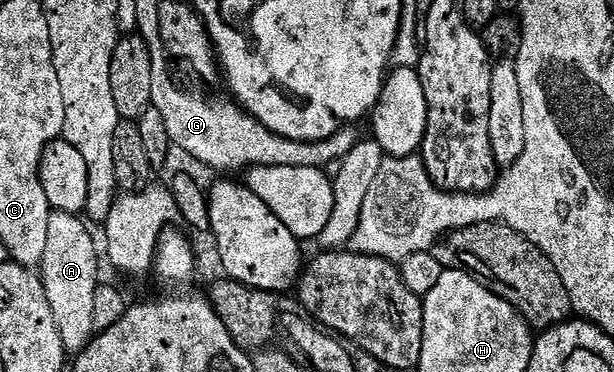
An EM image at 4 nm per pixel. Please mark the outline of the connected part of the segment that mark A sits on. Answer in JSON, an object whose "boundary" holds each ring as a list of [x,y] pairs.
{"boundary":[[[53,211],[50,214],[50,222],[46,229],[46,254],[42,258],[42,262],[38,265],[38,275],[41,280],[44,281],[44,289],[46,290],[46,298],[50,302],[50,314],[54,314],[54,326],[58,326],[58,338],[62,338],[62,346],[65,353],[79,354],[84,351],[84,348],[93,338],[95,326],[94,326],[94,294],[96,293],[98,285],[101,283],[102,277],[100,277],[100,260],[102,264],[102,256],[96,253],[96,244],[98,248],[98,240],[92,237],[92,232],[83,224],[81,217],[74,213],[64,213]]]}

